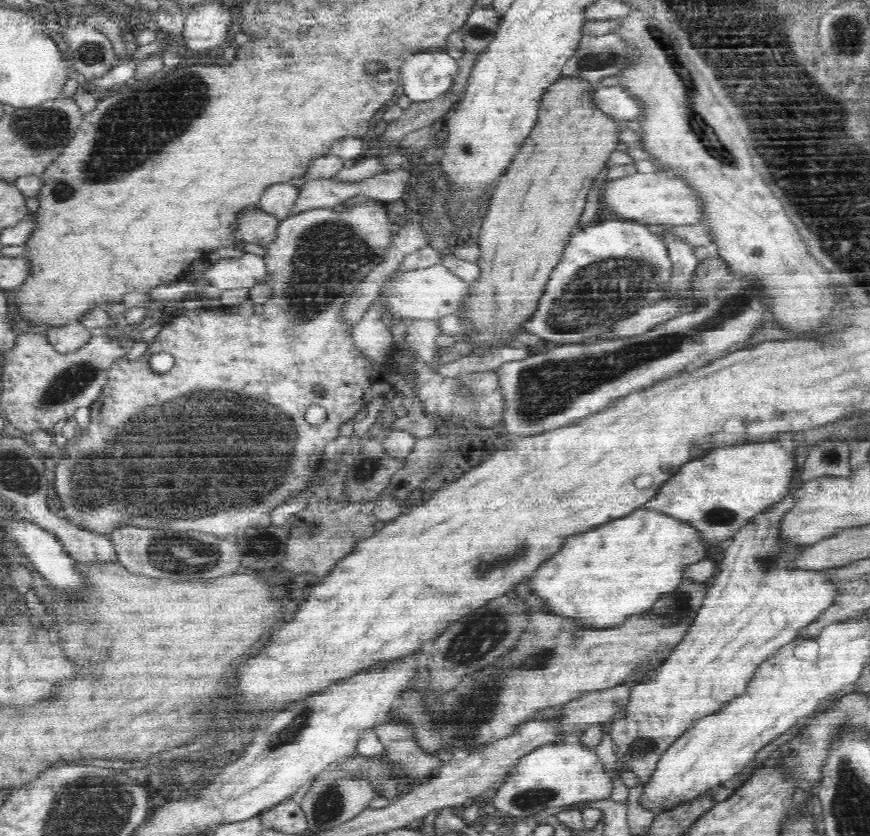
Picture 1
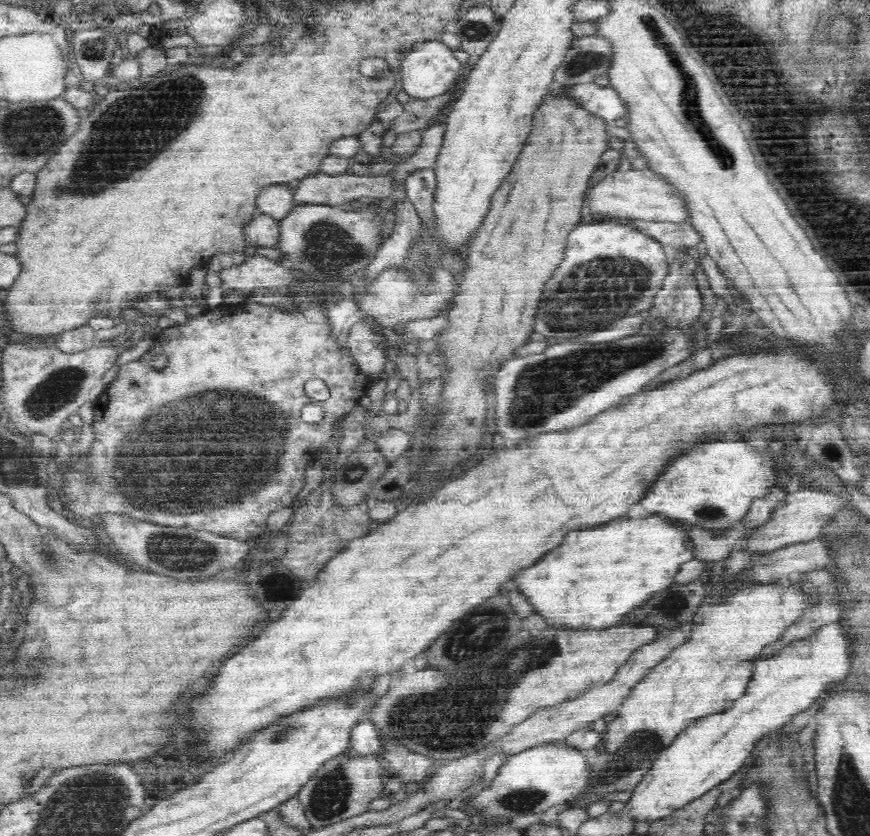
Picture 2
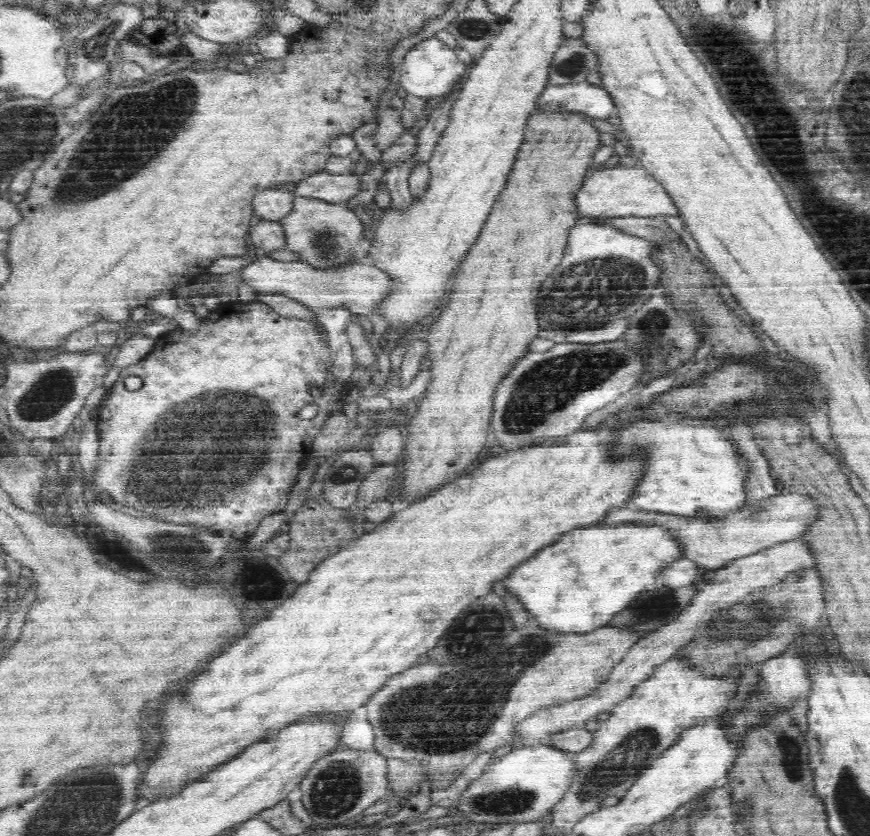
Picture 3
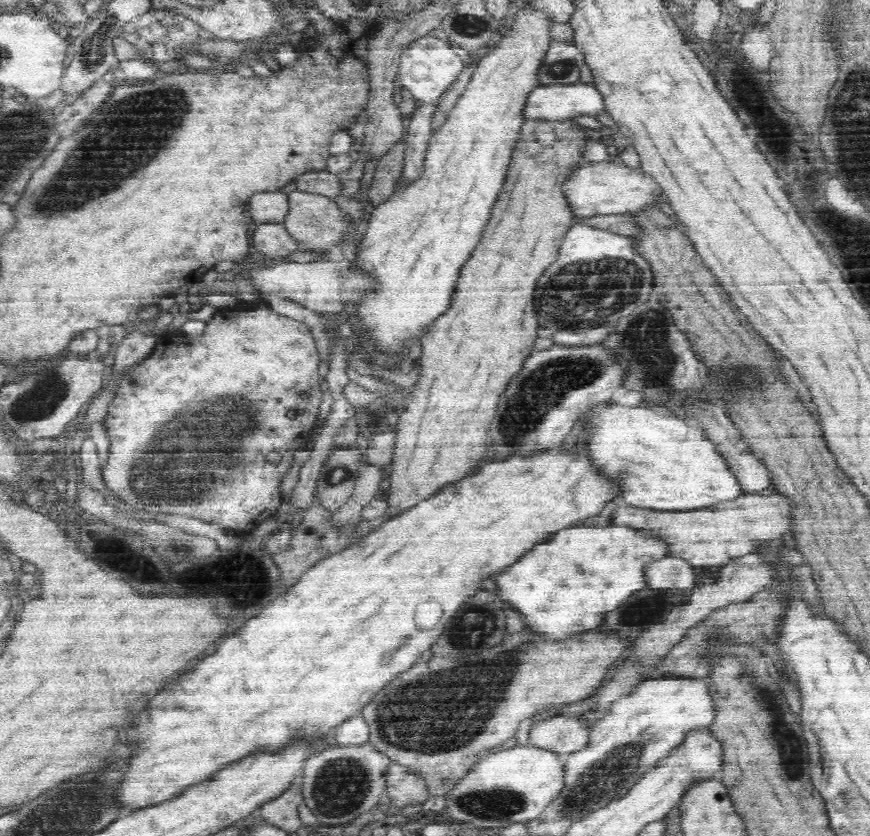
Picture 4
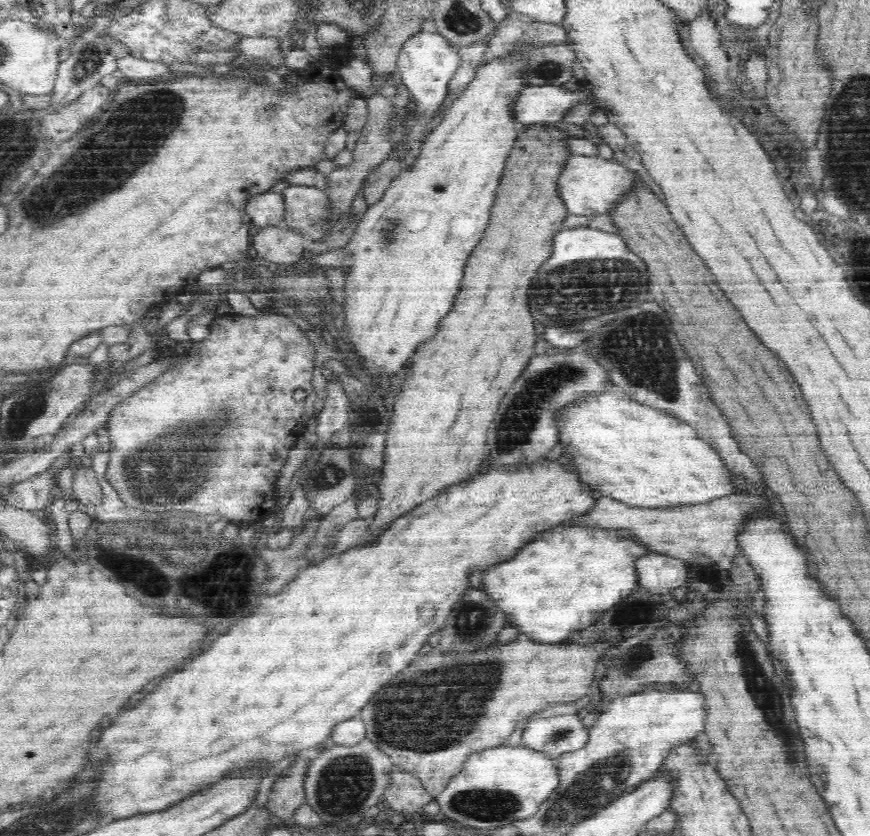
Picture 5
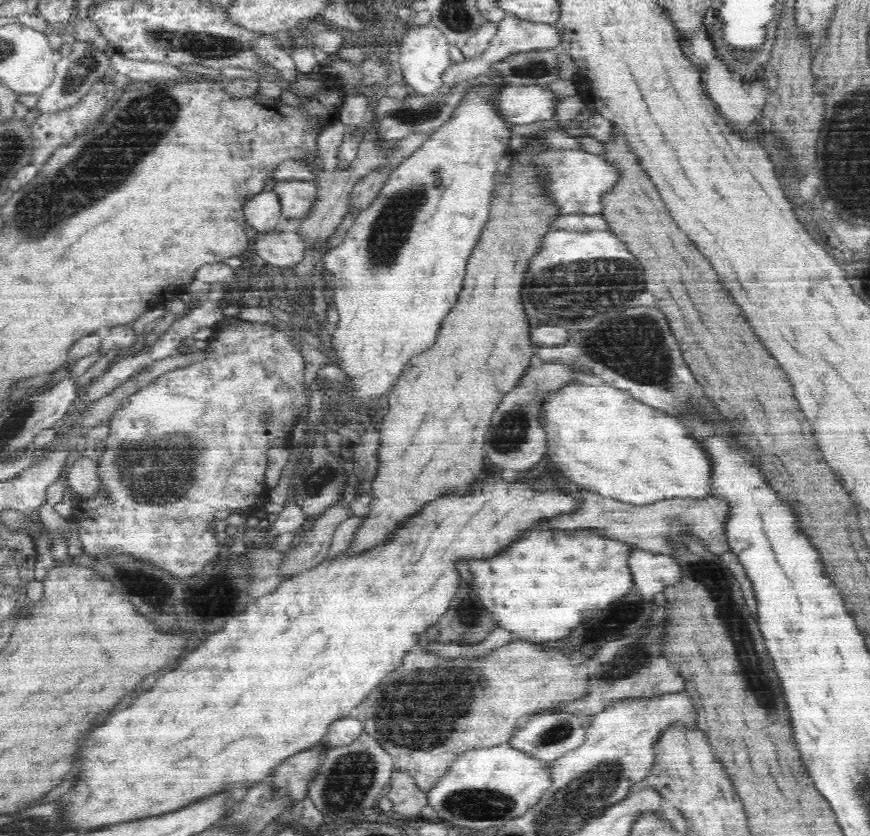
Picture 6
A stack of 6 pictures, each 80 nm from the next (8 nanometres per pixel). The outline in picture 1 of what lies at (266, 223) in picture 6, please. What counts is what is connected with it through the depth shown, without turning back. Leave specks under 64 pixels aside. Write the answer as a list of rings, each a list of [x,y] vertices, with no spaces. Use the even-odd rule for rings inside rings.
[[[278,183],[268,186],[261,195],[258,210],[282,220],[292,214],[298,186],[294,183]]]

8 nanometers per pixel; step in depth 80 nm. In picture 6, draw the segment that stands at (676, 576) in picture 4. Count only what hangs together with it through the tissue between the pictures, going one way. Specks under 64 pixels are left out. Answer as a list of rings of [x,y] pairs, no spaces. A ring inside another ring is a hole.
[[[629,546],[627,561],[634,576],[634,588],[638,588],[648,602],[654,594],[680,580],[680,566],[667,554],[654,554],[643,548]]]

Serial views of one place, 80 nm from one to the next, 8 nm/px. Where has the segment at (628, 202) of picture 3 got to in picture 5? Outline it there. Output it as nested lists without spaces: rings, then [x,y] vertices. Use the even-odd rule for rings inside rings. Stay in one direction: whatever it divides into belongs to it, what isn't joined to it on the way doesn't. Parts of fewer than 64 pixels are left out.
[[[569,154],[566,156],[562,174],[558,178],[558,194],[566,206],[568,215],[596,216],[609,212],[610,205],[628,188],[632,176],[629,170],[617,161],[604,160],[600,156]]]

